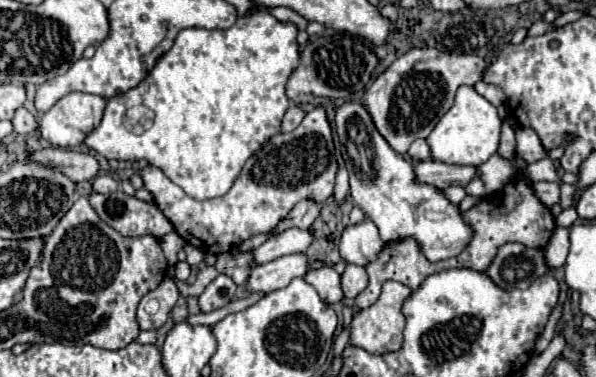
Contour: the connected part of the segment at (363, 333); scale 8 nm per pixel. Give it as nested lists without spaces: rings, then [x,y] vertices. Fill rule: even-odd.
[[[388,281],[382,289],[380,299],[372,307],[362,309],[360,313],[354,315],[352,325],[350,325],[350,329],[352,329],[350,345],[362,347],[364,351],[374,353],[374,355],[398,351],[402,347],[402,331],[406,325],[406,317],[404,317],[404,313],[400,313],[400,309],[402,309],[402,303],[410,297],[410,293],[412,291],[406,285],[400,285],[398,281]]]

